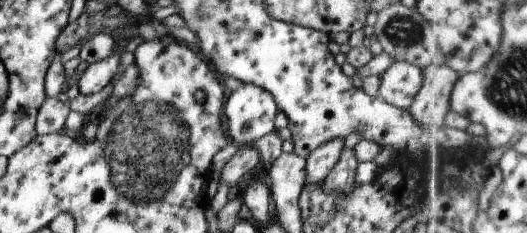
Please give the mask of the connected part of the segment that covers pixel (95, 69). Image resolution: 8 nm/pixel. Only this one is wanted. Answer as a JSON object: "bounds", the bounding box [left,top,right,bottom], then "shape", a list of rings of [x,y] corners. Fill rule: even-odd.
{"bounds":[78,54,120,95],"shape":[[[110,54],[99,62],[91,63],[78,80],[80,93],[91,95],[100,92],[105,86],[112,83],[119,68],[120,56],[118,54]]]}

